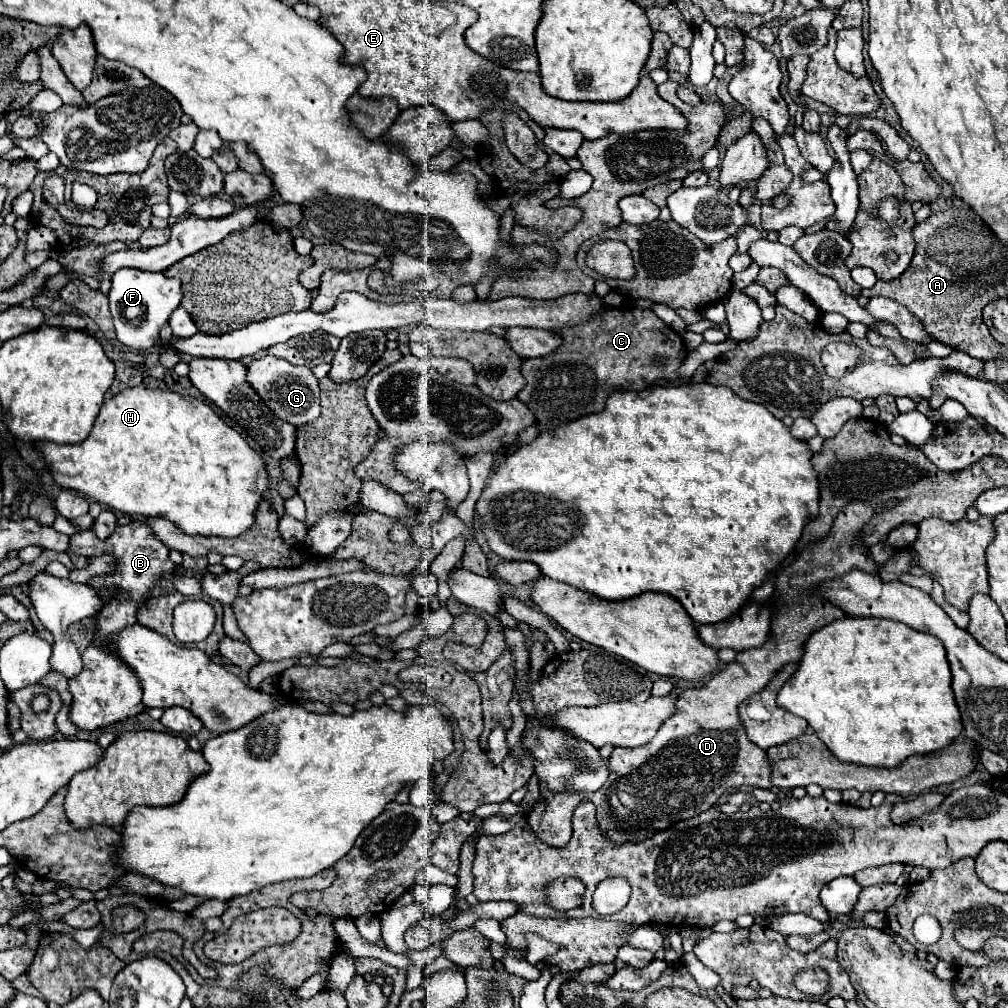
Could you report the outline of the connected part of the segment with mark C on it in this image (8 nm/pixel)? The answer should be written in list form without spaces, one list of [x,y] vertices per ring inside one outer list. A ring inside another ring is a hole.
[[[610,308],[610,312],[602,312],[598,320],[590,320],[590,324],[578,324],[578,328],[562,328],[564,344],[558,348],[558,352],[542,358],[530,358],[524,360],[522,370],[526,378],[524,390],[518,392],[518,398],[534,412],[540,432],[550,430],[554,426],[560,426],[564,422],[576,420],[586,414],[600,412],[604,408],[606,398],[610,392],[618,390],[644,390],[652,386],[656,380],[678,380],[678,368],[682,366],[684,358],[688,356],[684,340],[678,332],[674,332],[670,326],[666,326],[652,310],[638,310],[638,308]],[[664,356],[668,368],[654,368],[654,358]]]

